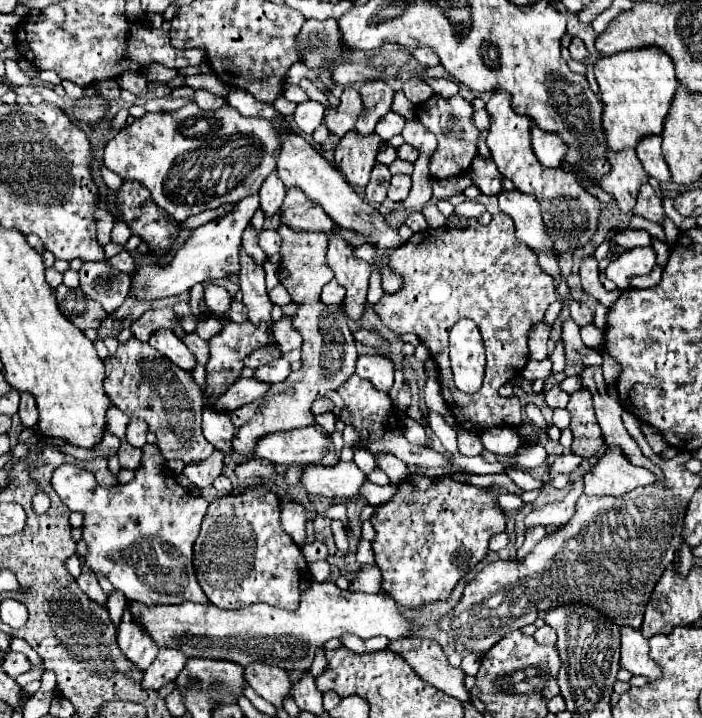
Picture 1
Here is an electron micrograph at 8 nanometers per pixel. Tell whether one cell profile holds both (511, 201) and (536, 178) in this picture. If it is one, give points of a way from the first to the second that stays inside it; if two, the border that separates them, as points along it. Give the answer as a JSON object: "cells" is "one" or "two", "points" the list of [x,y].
{"cells":"two","points":[[515,189],[519,190],[519,192],[533,195],[540,202],[543,220],[550,230],[551,238],[554,239],[555,248],[560,255]]}

